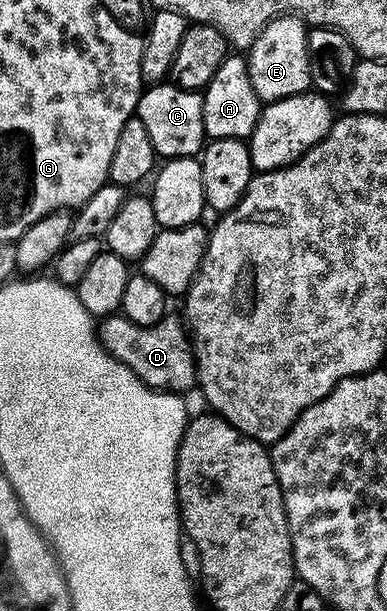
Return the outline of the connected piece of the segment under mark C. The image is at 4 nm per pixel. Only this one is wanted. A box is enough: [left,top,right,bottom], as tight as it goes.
[135,81,205,160]

